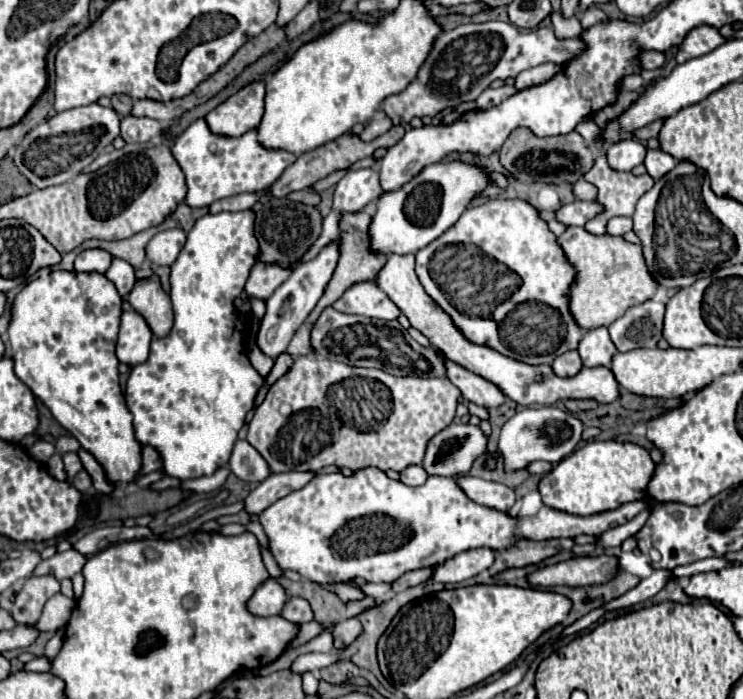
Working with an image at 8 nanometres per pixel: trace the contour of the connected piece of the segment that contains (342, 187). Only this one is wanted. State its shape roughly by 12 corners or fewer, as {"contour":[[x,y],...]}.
{"contour":[[349,171],[333,207],[361,211],[381,195],[379,171]]}

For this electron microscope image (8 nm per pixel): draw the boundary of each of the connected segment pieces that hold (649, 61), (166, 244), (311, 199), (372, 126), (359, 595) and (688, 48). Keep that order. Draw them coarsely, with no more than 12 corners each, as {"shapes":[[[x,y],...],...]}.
{"shapes":[[[639,51],[641,69],[657,69],[665,63],[661,51]],[[159,231],[145,247],[151,265],[171,265],[187,235]],[[293,191],[287,197],[305,205],[317,205],[315,191]],[[375,117],[365,125],[361,139],[373,141],[387,133],[393,123],[389,117]],[[349,583],[329,585],[345,603],[359,601],[367,595],[361,587]],[[695,27],[685,35],[677,61],[701,57],[723,43],[715,27]]]}

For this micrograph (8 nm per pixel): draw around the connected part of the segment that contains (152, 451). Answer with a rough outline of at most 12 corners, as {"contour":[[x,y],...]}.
{"contour":[[143,447],[141,475],[163,467],[157,449]]}

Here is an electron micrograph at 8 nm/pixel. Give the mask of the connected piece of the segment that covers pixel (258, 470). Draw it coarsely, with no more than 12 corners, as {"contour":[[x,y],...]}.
{"contour":[[237,441],[229,467],[241,481],[262,482],[267,461],[247,441]]}

